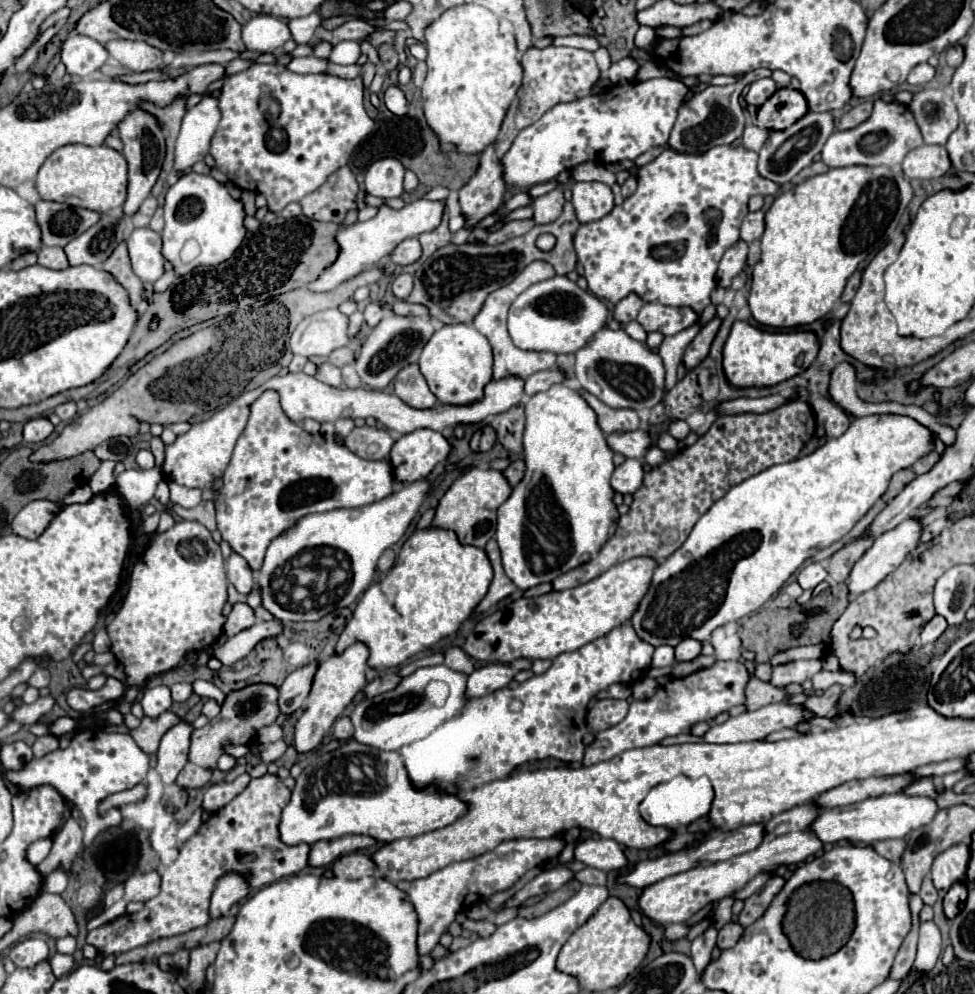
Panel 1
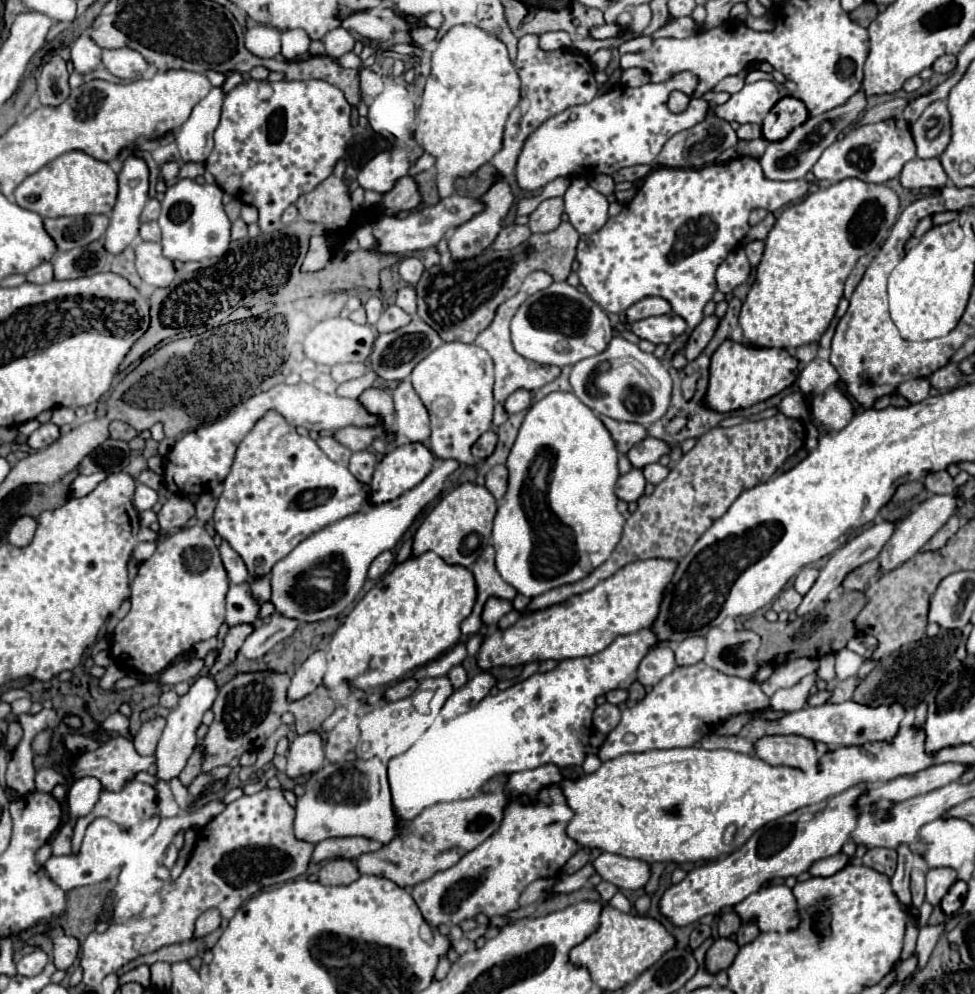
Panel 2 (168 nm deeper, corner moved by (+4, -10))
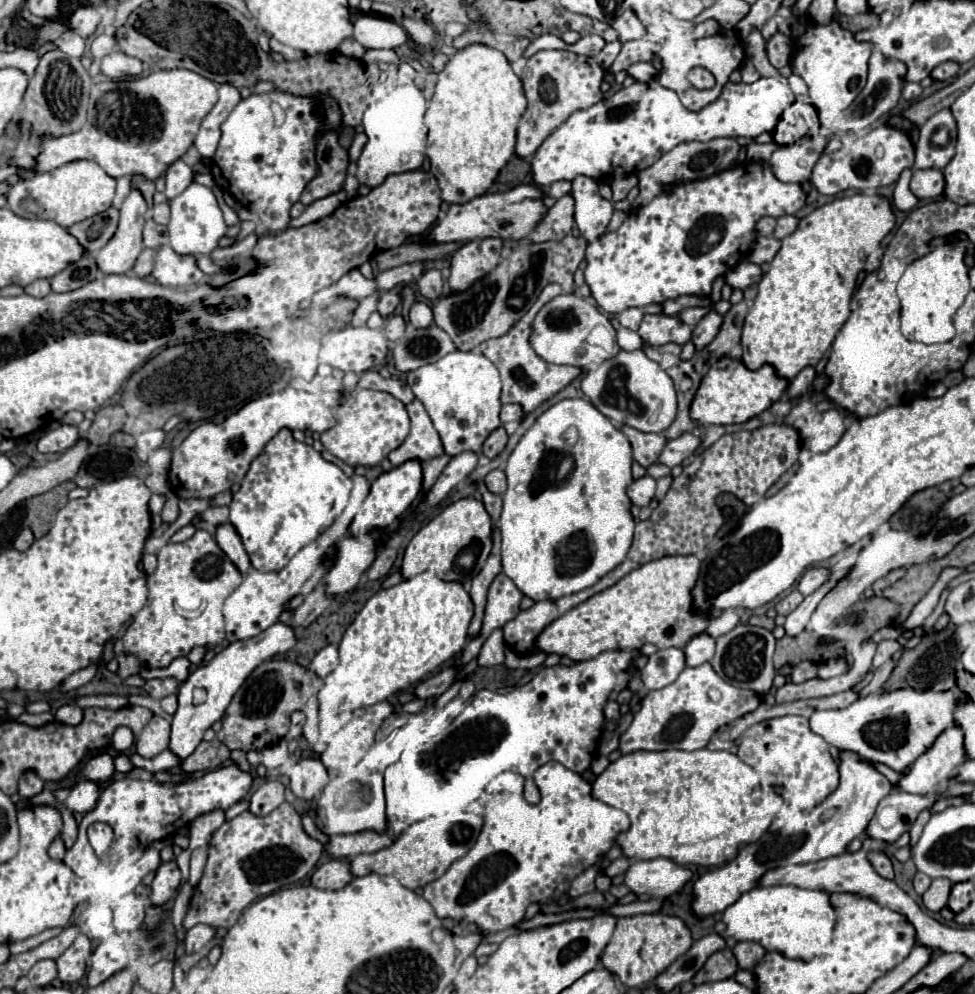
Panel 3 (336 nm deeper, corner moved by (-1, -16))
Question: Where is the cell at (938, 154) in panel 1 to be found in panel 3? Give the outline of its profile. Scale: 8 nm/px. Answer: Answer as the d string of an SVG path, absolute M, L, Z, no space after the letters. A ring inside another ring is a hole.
M915 170L913 178L911 178L911 192L919 198L919 200L931 200L931 198L939 198L943 194L945 188L945 180L941 170Z

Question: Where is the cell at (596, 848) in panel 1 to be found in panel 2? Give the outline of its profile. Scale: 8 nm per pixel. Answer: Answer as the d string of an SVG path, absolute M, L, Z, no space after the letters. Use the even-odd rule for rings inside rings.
M602 852L592 860L596 874L600 874L606 882L612 882L620 890L636 890L642 888L650 878L650 868L642 860L624 858L618 854Z

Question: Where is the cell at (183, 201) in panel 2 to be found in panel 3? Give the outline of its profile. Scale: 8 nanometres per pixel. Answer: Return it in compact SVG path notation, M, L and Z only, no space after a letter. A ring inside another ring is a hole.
M193 182L183 194L171 200L171 222L169 222L171 248L177 254L209 254L217 248L221 236L225 236L227 226L223 222L223 212L211 188Z

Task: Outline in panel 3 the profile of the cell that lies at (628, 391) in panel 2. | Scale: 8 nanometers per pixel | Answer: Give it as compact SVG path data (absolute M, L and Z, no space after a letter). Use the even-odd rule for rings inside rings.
M621 350L615 358L595 366L585 374L581 390L591 400L591 404L615 424L627 424L641 432L663 432L675 420L677 396L673 382L657 362L645 356L643 350Z

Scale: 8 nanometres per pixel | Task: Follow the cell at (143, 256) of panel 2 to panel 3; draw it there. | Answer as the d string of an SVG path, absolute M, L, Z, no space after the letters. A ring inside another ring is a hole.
M171 246L157 250L151 276L159 284L171 288L191 288L205 282L205 274L197 268L197 256L179 256Z

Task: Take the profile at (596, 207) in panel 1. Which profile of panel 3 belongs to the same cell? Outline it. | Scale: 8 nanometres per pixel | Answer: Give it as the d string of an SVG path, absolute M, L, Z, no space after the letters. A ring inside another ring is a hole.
M577 176L571 194L575 198L575 224L581 236L593 242L605 232L613 214L613 204L601 198L597 182L589 176Z

